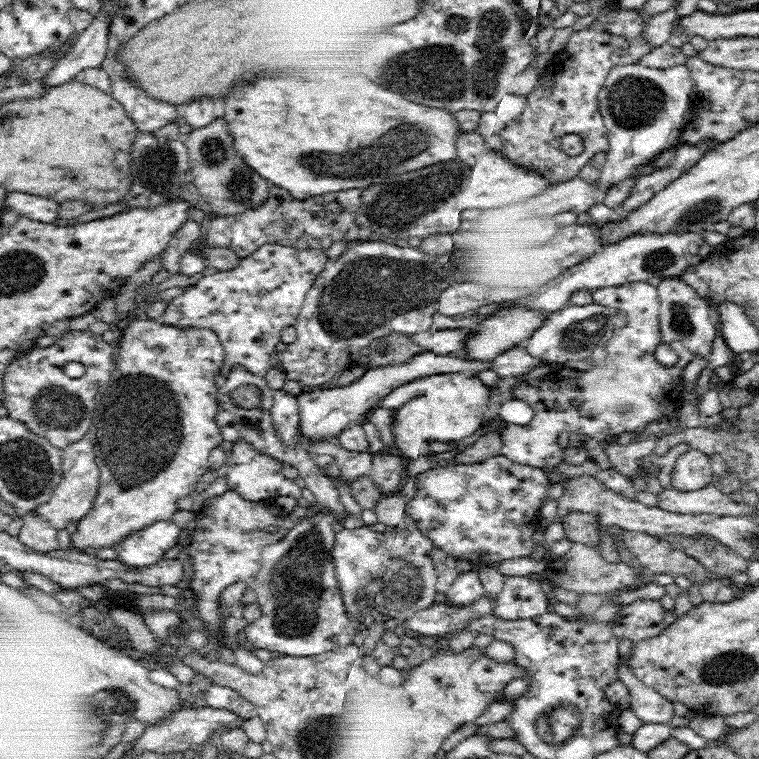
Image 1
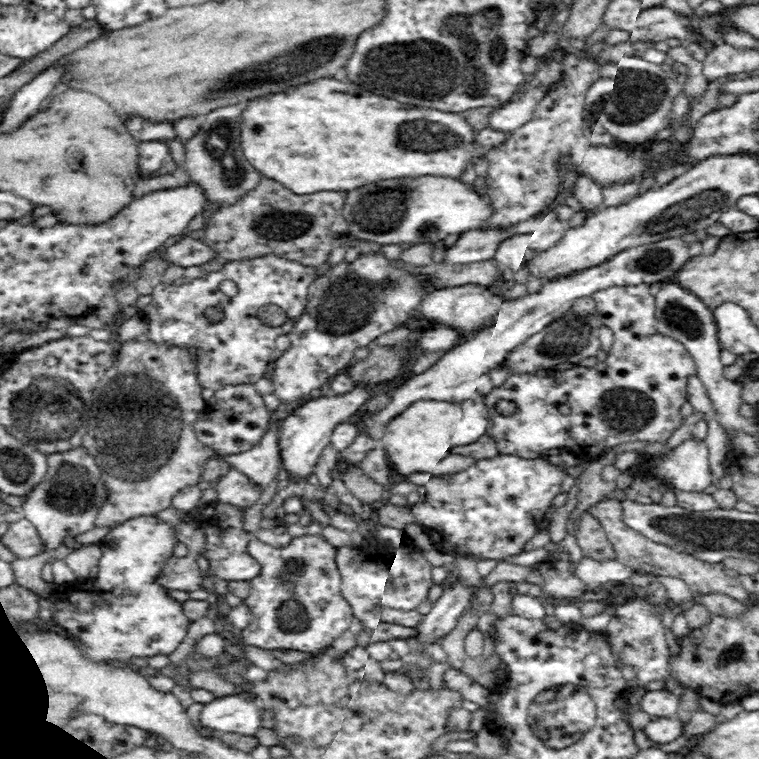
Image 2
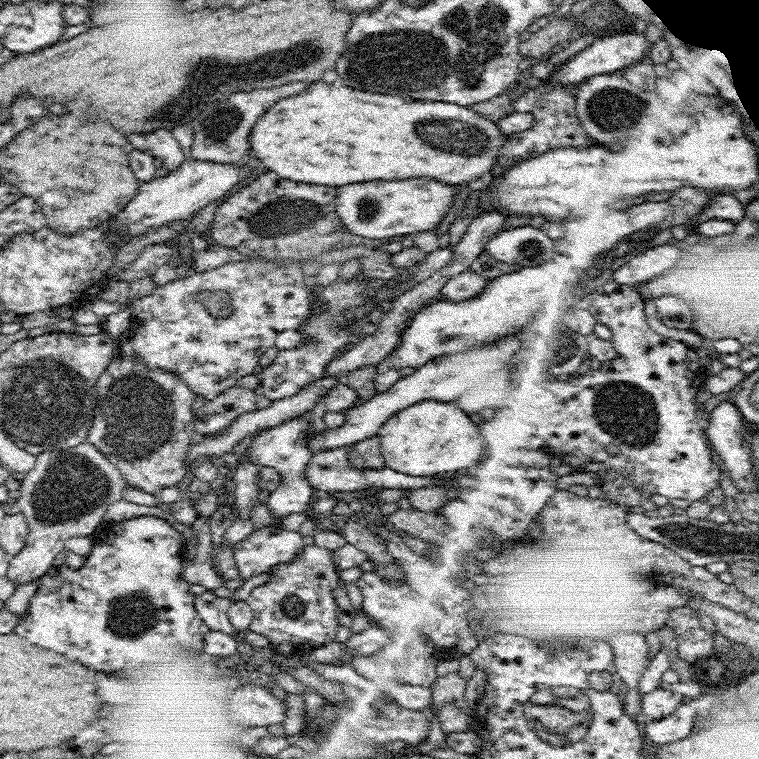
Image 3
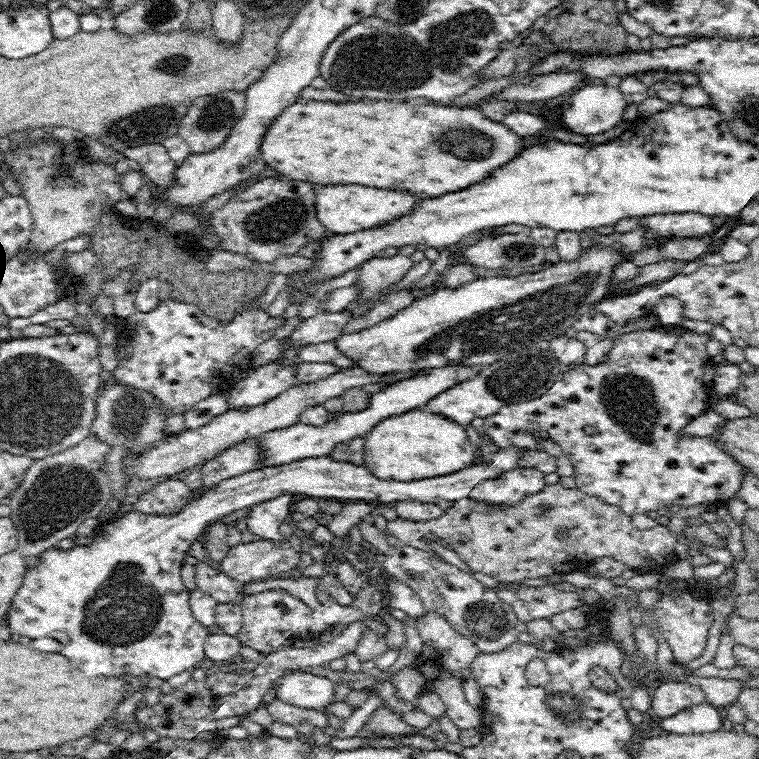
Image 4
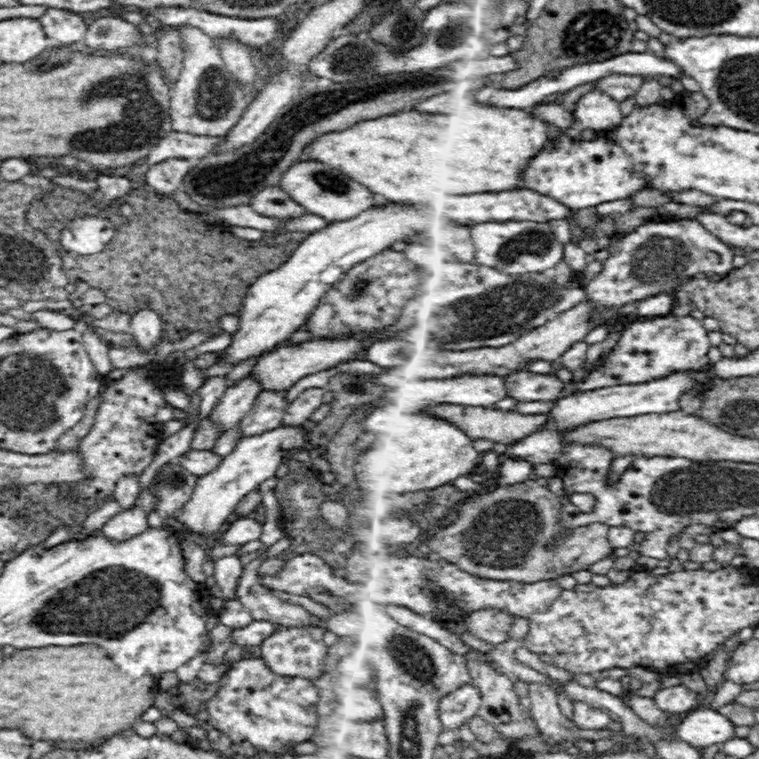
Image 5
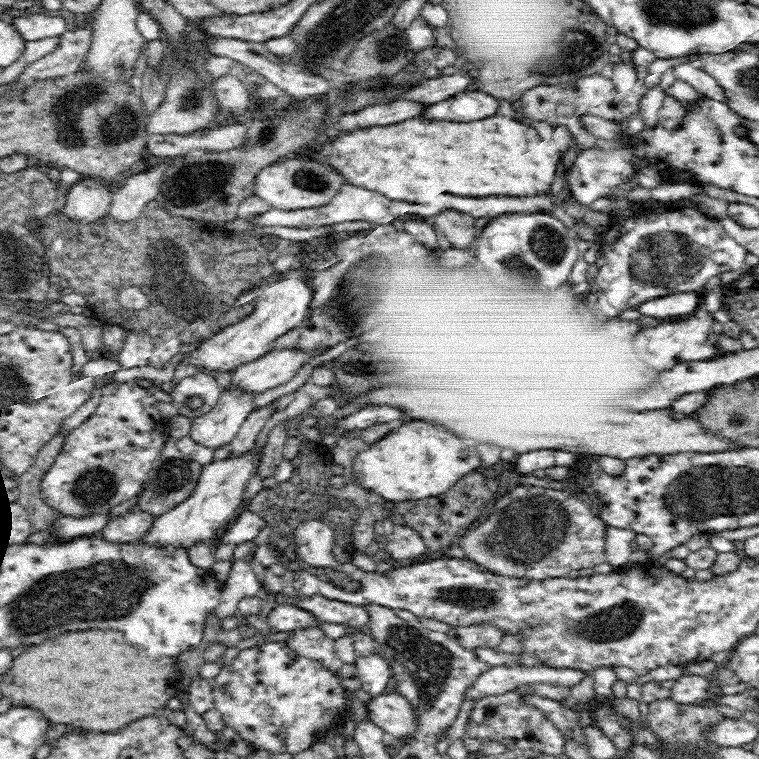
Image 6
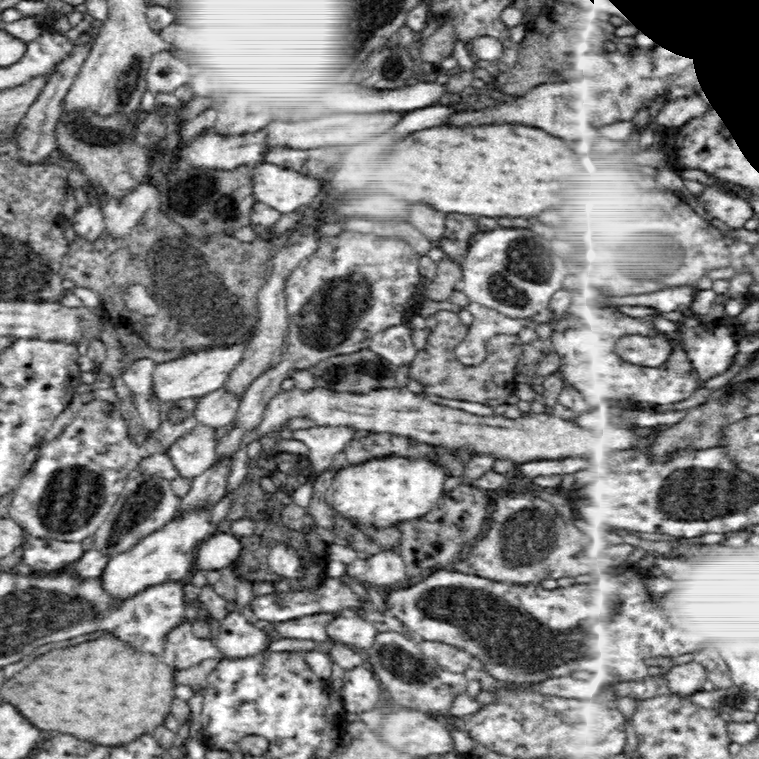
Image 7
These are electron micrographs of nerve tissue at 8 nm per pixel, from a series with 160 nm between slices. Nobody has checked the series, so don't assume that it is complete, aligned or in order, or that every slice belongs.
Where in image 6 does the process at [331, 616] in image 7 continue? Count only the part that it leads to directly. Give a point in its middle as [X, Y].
[285, 619]

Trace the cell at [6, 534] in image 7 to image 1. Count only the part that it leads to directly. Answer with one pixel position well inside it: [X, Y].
[37, 534]

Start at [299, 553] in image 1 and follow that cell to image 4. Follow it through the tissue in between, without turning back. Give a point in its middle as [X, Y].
[276, 624]

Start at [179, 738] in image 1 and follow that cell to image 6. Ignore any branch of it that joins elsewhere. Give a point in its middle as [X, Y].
[392, 713]

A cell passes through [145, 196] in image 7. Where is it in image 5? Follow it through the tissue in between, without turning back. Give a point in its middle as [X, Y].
[165, 178]

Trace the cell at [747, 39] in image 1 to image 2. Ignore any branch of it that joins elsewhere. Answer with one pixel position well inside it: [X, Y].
[724, 59]

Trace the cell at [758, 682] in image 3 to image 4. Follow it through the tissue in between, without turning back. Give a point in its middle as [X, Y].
[758, 705]

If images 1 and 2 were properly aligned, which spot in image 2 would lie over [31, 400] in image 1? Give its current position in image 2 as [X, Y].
[29, 401]

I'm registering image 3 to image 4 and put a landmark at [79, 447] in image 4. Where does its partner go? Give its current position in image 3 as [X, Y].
[85, 445]

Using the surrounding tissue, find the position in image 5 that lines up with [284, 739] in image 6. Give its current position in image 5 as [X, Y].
[271, 751]

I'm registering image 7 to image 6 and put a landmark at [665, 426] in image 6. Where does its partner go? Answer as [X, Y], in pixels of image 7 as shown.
[653, 424]

